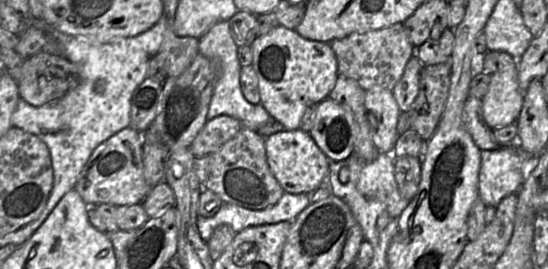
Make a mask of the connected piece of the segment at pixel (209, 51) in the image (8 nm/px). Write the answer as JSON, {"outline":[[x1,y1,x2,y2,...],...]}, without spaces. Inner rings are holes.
{"outline":[[228,21,214,24,204,35,199,38,199,53,207,57,214,65,217,72,217,81,209,105,207,120,219,115,229,115,238,119,243,127,254,131,274,120,264,106,250,103,243,95,240,85,241,65,237,55,236,45,229,28]]}

